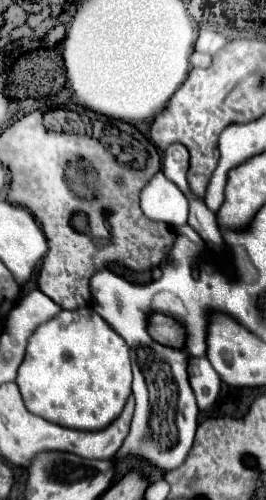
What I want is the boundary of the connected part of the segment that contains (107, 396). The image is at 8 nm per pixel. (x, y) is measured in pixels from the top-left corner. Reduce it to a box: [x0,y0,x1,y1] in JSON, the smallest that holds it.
[16,308,132,430]

